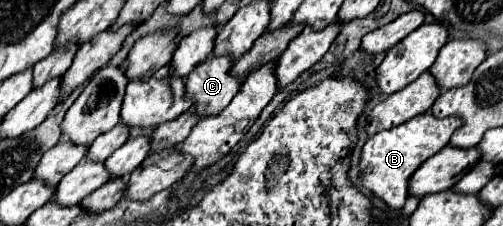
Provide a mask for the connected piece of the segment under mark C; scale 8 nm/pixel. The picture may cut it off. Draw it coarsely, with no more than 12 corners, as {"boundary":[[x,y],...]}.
{"boundary":[[210,54],[186,78],[202,118],[240,90],[232,56]]}

